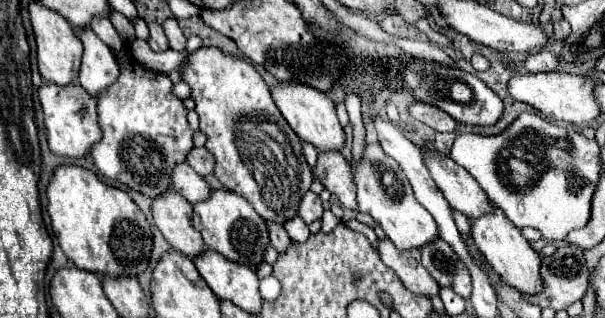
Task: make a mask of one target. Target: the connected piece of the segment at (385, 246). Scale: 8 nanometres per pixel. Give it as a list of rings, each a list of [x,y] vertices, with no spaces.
[[[380,240],[378,252],[382,262],[398,274],[398,278],[410,292],[426,298],[438,296],[440,286],[422,266],[420,250],[398,250],[390,240]]]

